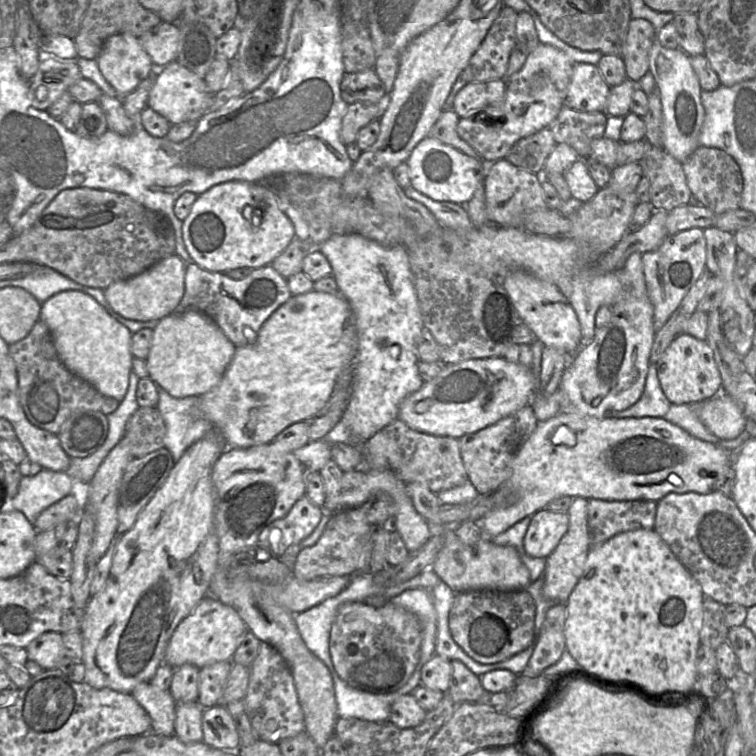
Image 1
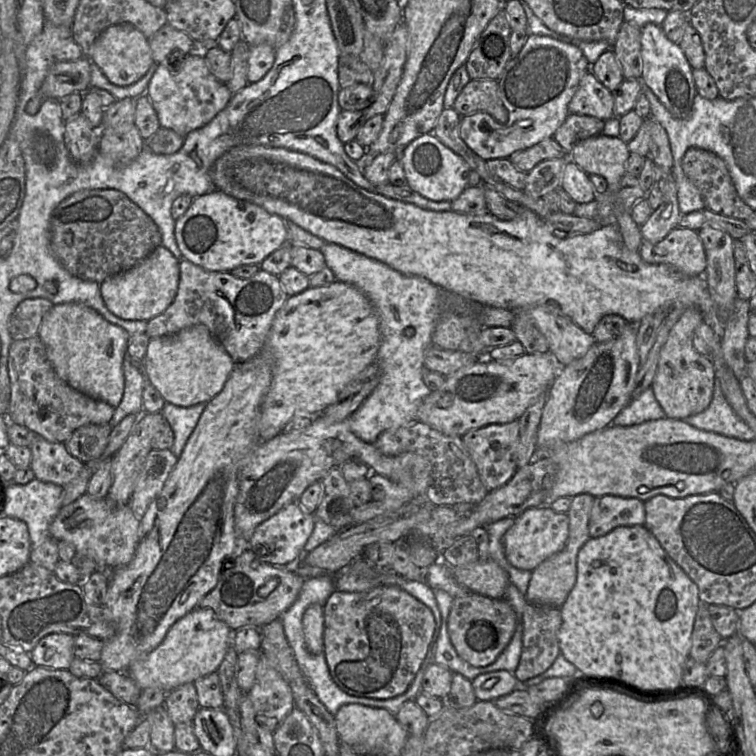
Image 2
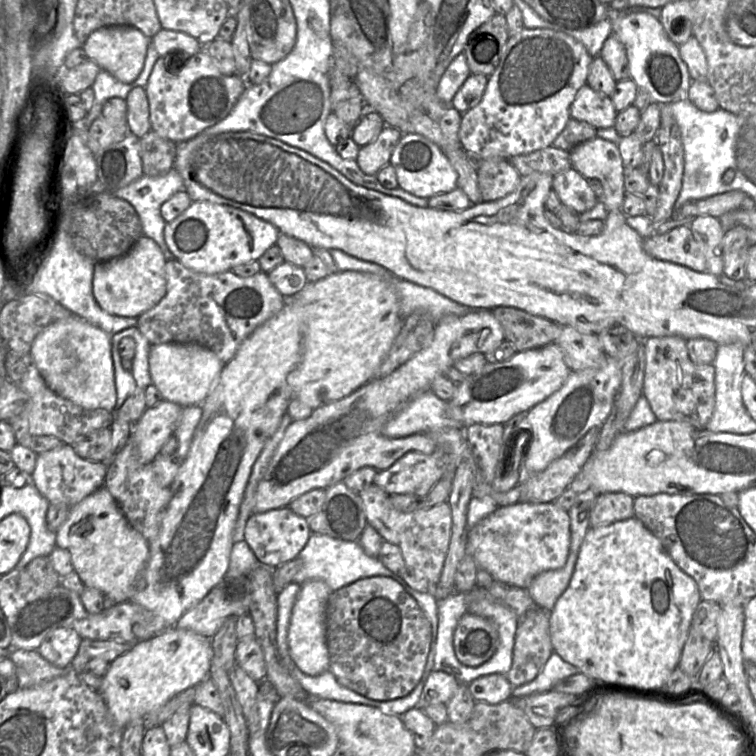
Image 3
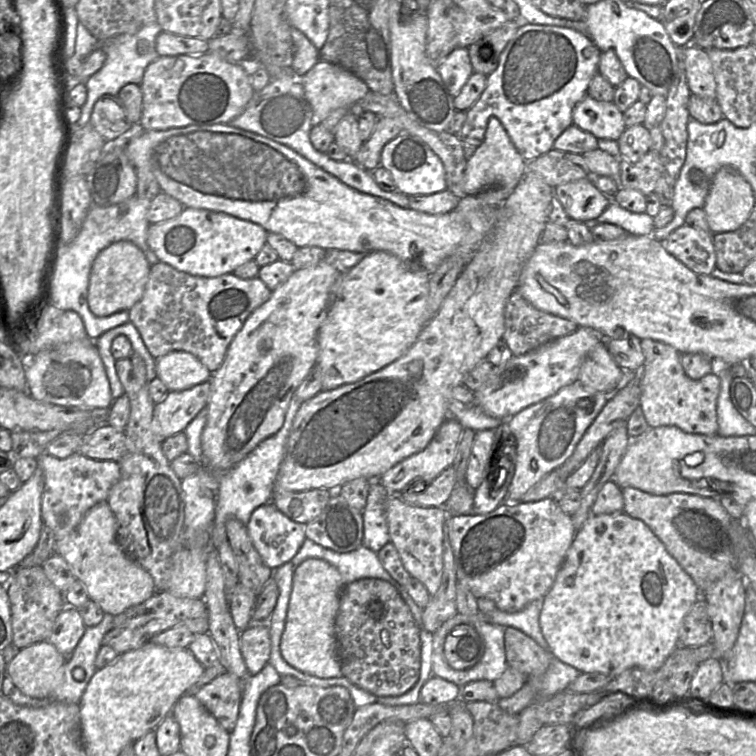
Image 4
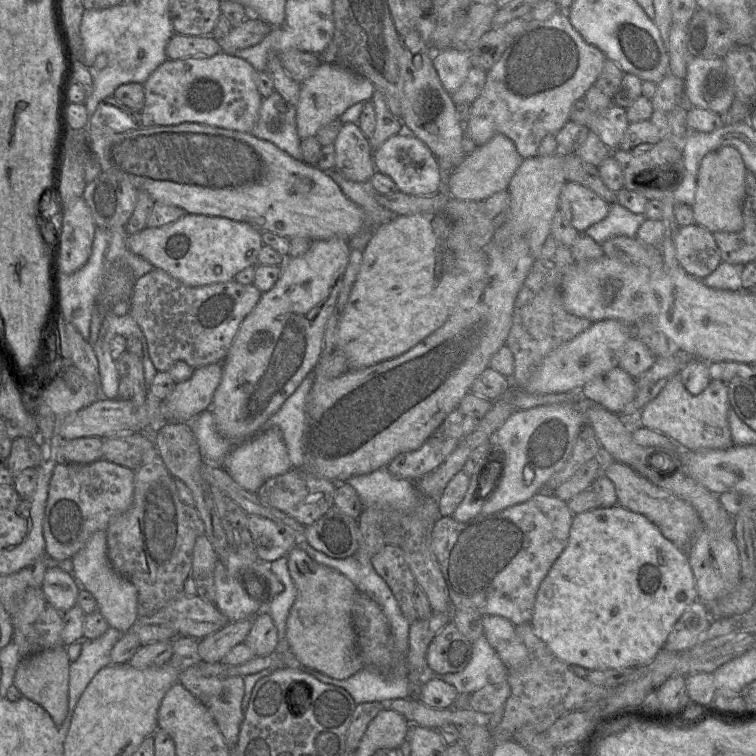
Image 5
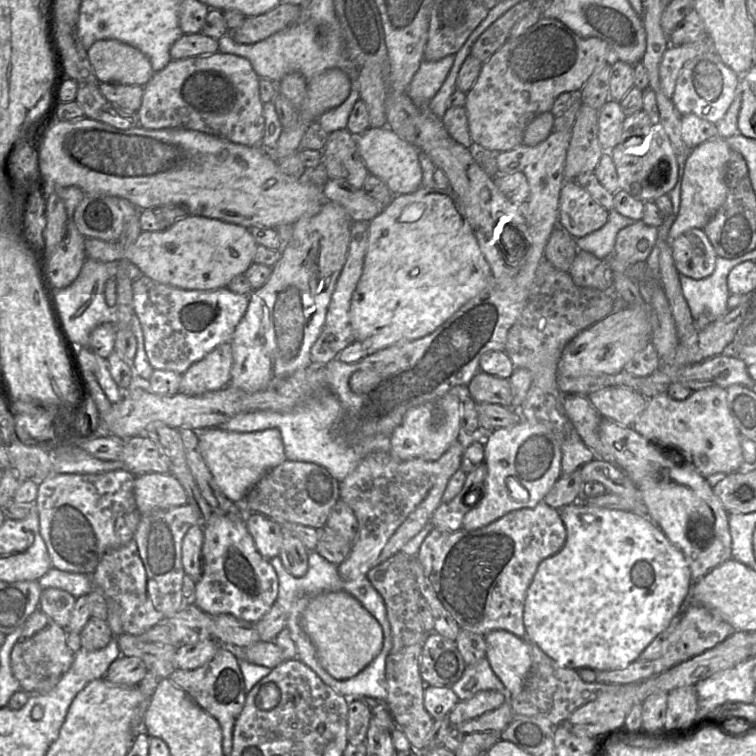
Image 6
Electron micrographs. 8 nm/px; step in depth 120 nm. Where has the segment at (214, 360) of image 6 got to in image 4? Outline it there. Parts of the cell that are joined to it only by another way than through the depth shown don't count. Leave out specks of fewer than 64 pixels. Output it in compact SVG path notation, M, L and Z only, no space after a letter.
M208 380L187 390L169 391L160 403L155 404L153 414L153 432L160 438L161 443L166 438L183 432L188 424L198 415L198 413L207 408L210 395L210 385L210 380Z

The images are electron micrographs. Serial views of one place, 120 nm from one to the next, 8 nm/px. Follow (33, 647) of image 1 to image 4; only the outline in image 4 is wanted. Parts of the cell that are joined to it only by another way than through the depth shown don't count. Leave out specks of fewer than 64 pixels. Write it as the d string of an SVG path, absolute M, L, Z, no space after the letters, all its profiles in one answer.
M65 607L55 620L48 642L63 655L74 651L86 631L78 609Z

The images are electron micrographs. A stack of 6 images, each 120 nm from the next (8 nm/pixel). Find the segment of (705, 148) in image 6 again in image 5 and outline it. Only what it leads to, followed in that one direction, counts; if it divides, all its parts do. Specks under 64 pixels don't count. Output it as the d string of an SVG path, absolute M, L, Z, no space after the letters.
M720 146L701 160L696 191L691 205L694 224L710 232L738 232L743 227L742 203L745 196L747 168L740 153L732 146Z

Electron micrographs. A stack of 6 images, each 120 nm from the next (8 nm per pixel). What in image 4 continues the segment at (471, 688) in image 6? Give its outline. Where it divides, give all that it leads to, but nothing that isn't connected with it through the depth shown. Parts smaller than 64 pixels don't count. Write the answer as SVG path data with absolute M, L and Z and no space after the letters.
M479 622L474 624L474 629L484 641L485 651L481 660L473 667L455 671L449 665L442 665L440 678L452 682L462 688L464 685L479 681L498 679L508 667L505 653L505 629L498 624Z

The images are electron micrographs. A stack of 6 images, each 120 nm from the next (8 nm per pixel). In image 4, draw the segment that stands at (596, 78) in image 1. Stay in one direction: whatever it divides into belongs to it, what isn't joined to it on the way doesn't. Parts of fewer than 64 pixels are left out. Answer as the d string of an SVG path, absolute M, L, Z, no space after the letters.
M589 95L575 106L572 121L597 139L617 141L626 128L623 112L613 101L598 101Z

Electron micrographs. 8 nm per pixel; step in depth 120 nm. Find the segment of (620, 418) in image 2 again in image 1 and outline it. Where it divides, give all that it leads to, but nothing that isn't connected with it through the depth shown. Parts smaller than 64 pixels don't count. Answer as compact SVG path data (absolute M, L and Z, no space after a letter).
M650 363L644 390L639 400L625 410L607 413L607 417L663 417L670 409L670 405L670 401L661 388L656 365Z

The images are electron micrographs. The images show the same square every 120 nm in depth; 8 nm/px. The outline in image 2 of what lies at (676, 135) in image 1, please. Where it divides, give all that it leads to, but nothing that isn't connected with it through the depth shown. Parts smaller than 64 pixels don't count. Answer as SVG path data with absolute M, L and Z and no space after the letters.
M647 23L640 30L642 58L640 80L652 90L672 116L679 119L688 118L697 94L688 60L679 45L667 38L661 25Z

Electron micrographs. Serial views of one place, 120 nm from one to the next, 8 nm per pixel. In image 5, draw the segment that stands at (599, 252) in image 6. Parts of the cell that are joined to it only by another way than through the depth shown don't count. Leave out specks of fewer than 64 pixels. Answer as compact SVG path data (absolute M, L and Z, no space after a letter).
M614 202L614 204L610 204L607 216L590 226L583 233L601 245L609 237L616 235L634 237L638 228L645 220L646 217L643 214L632 213Z

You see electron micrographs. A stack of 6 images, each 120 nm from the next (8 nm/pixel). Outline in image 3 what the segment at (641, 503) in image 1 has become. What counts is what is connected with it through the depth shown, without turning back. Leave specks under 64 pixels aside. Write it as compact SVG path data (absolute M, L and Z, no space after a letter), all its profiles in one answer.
M602 493L596 497L590 512L589 526L607 526L634 517L634 498L625 493Z

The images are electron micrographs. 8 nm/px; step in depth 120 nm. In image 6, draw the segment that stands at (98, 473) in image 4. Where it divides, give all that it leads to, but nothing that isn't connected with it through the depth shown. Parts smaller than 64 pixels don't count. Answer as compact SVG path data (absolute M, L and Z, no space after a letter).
M119 469L99 474L52 473L39 483L35 505L39 531L52 567L91 575L103 555L128 543L141 514L134 496L136 475Z

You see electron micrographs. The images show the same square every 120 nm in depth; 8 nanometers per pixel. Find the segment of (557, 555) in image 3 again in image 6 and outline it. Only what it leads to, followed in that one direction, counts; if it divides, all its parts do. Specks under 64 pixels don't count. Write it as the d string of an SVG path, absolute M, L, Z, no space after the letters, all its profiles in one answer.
M541 501L533 508L509 512L476 530L448 531L433 528L423 540L416 558L438 599L453 617L460 630L483 636L493 630L504 630L523 638L525 637L523 609L528 587L539 564L559 552L564 546L565 539L566 530L559 511Z

